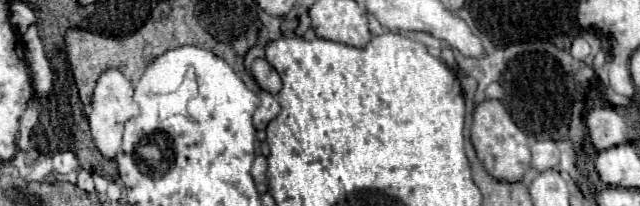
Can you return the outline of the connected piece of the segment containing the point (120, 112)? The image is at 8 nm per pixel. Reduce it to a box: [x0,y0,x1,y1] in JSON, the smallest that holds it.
[88,69,140,157]

